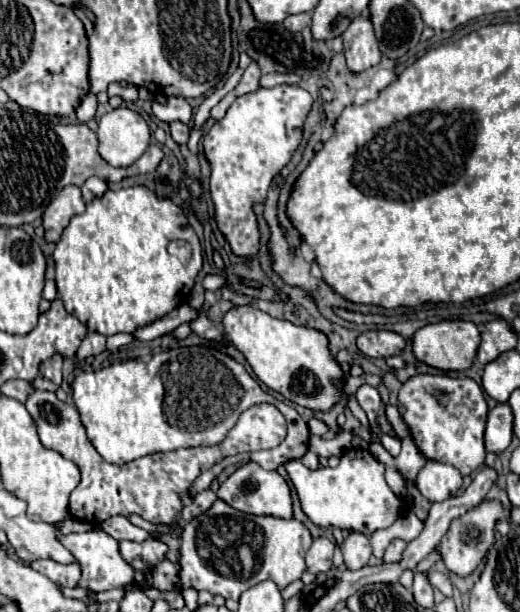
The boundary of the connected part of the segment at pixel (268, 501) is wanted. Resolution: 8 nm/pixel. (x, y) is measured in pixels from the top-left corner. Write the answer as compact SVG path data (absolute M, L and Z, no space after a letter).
M253 461L241 465L225 483L221 483L221 487L217 491L217 497L223 499L227 505L235 507L237 511L243 511L243 513L271 515L271 517L281 517L281 519L291 519L293 517L291 491L289 491L287 481L277 471L267 471Z

